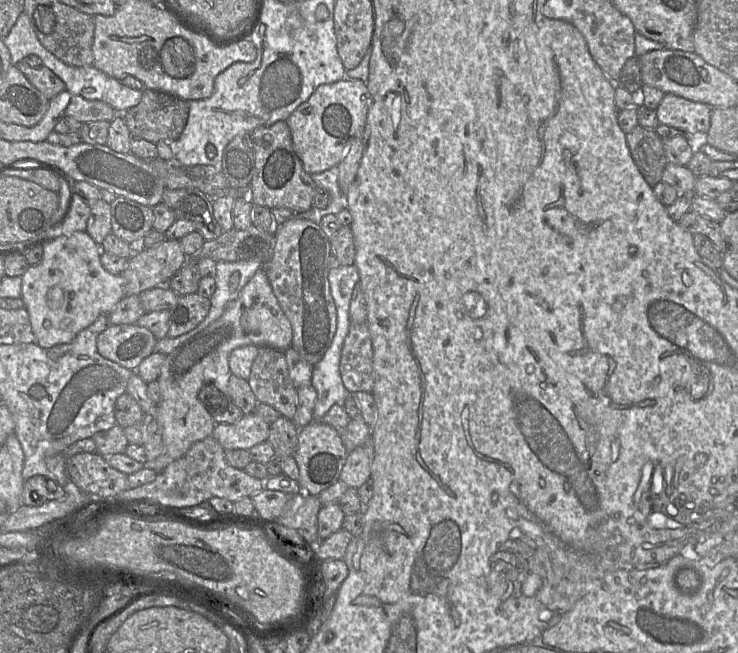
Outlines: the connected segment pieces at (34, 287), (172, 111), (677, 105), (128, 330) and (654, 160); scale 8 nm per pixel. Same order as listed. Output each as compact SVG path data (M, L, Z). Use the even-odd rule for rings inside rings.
M76 231L59 236L43 245L43 258L37 265L30 265L22 277L21 299L28 311L36 343L42 348L67 344L79 332L90 326L99 315L107 314L125 297L123 278L108 272L101 263L102 250L86 231Z
M145 88L138 105L122 115L131 136L158 143L174 143L189 116L189 102L175 95Z
M666 93L655 110L660 124L681 130L699 139L709 130L712 107Z
M136 323L109 325L98 336L97 349L104 358L136 371L140 363L154 352L157 341L150 330Z
M637 125L626 134L631 156L646 182L653 188L662 181L668 164L662 138L655 130Z

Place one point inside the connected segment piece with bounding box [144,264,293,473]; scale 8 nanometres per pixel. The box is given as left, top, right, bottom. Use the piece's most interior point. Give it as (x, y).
(255, 318)

